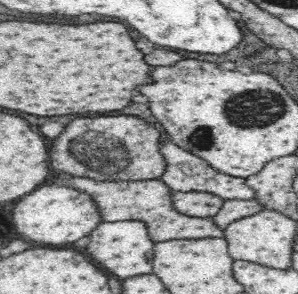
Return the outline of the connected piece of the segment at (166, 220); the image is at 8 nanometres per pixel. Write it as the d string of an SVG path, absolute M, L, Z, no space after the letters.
M71 178L69 186L87 192L97 202L101 216L105 222L121 222L121 220L141 220L149 228L149 236L155 242L165 240L191 240L191 238L225 238L225 232L213 222L213 218L189 218L181 216L173 208L171 190L161 180L143 180L143 182L95 182L89 178Z

